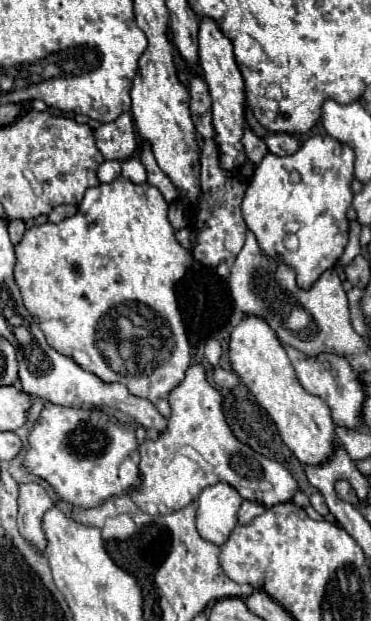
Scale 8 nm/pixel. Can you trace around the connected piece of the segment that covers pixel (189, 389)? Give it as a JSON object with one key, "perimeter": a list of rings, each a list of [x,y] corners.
{"perimeter":[[[191,361],[185,379],[169,393],[171,415],[167,427],[153,439],[145,439],[141,451],[141,485],[131,493],[133,503],[147,515],[169,515],[193,503],[199,493],[218,482],[229,483],[243,499],[261,501],[265,507],[285,503],[297,491],[297,481],[277,461],[241,443],[223,413],[223,395],[207,379],[207,369]]]}

